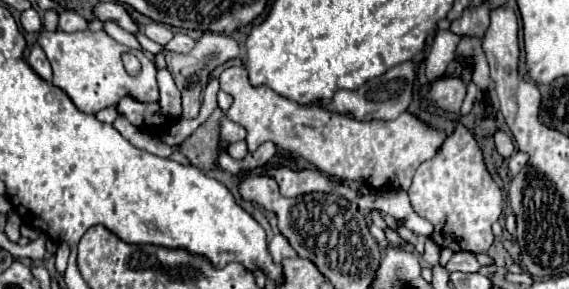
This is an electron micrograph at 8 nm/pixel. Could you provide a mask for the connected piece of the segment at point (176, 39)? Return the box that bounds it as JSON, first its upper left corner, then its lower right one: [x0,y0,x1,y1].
[166,33,196,53]

